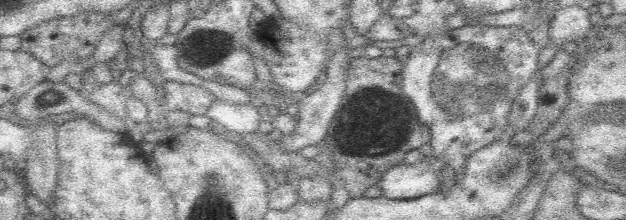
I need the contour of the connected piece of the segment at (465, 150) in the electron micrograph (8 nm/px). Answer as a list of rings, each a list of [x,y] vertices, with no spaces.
[[[463,25],[442,35],[430,35],[411,52],[402,68],[402,88],[421,123],[431,131],[433,154],[446,159],[457,177],[464,174],[472,153],[495,143],[508,127],[508,115],[520,89],[534,75],[539,50],[522,26]]]

